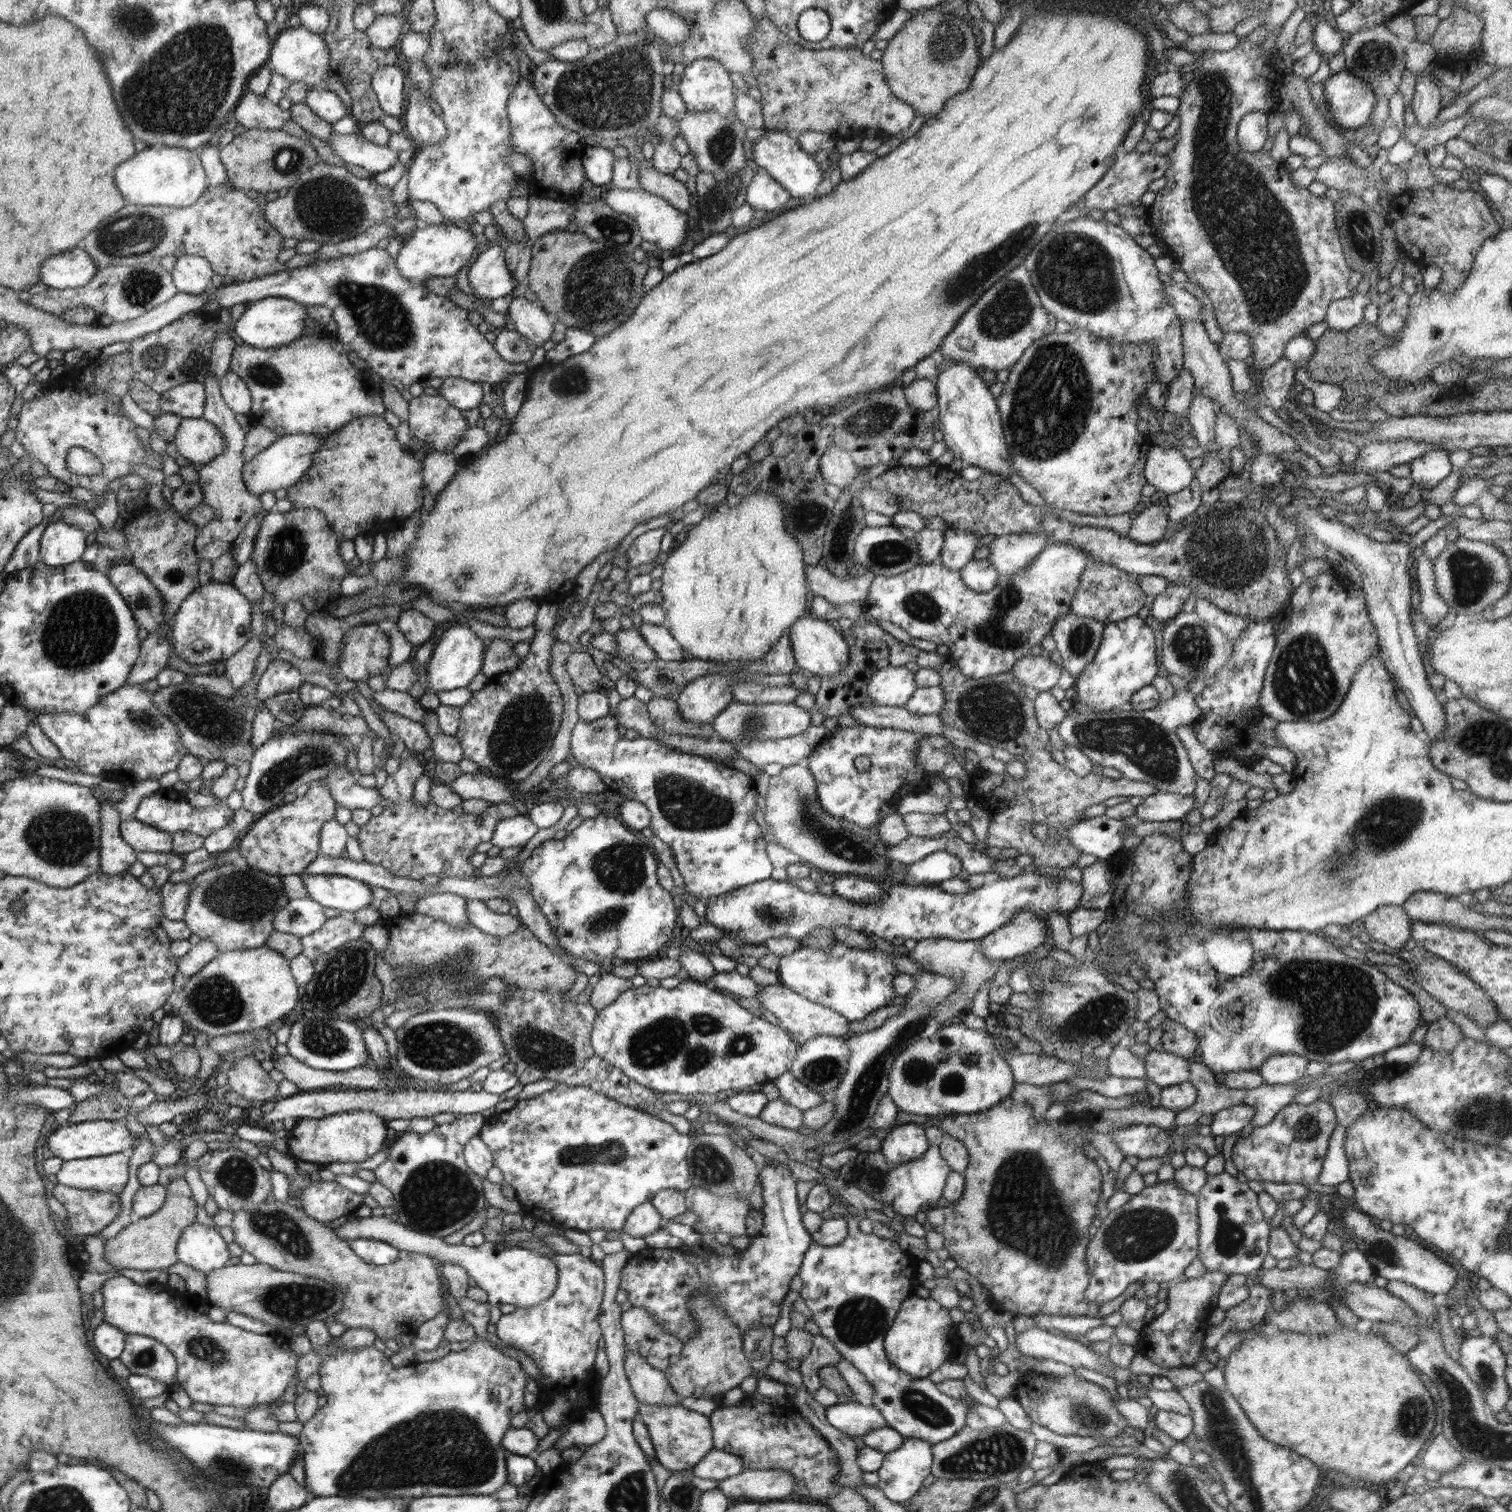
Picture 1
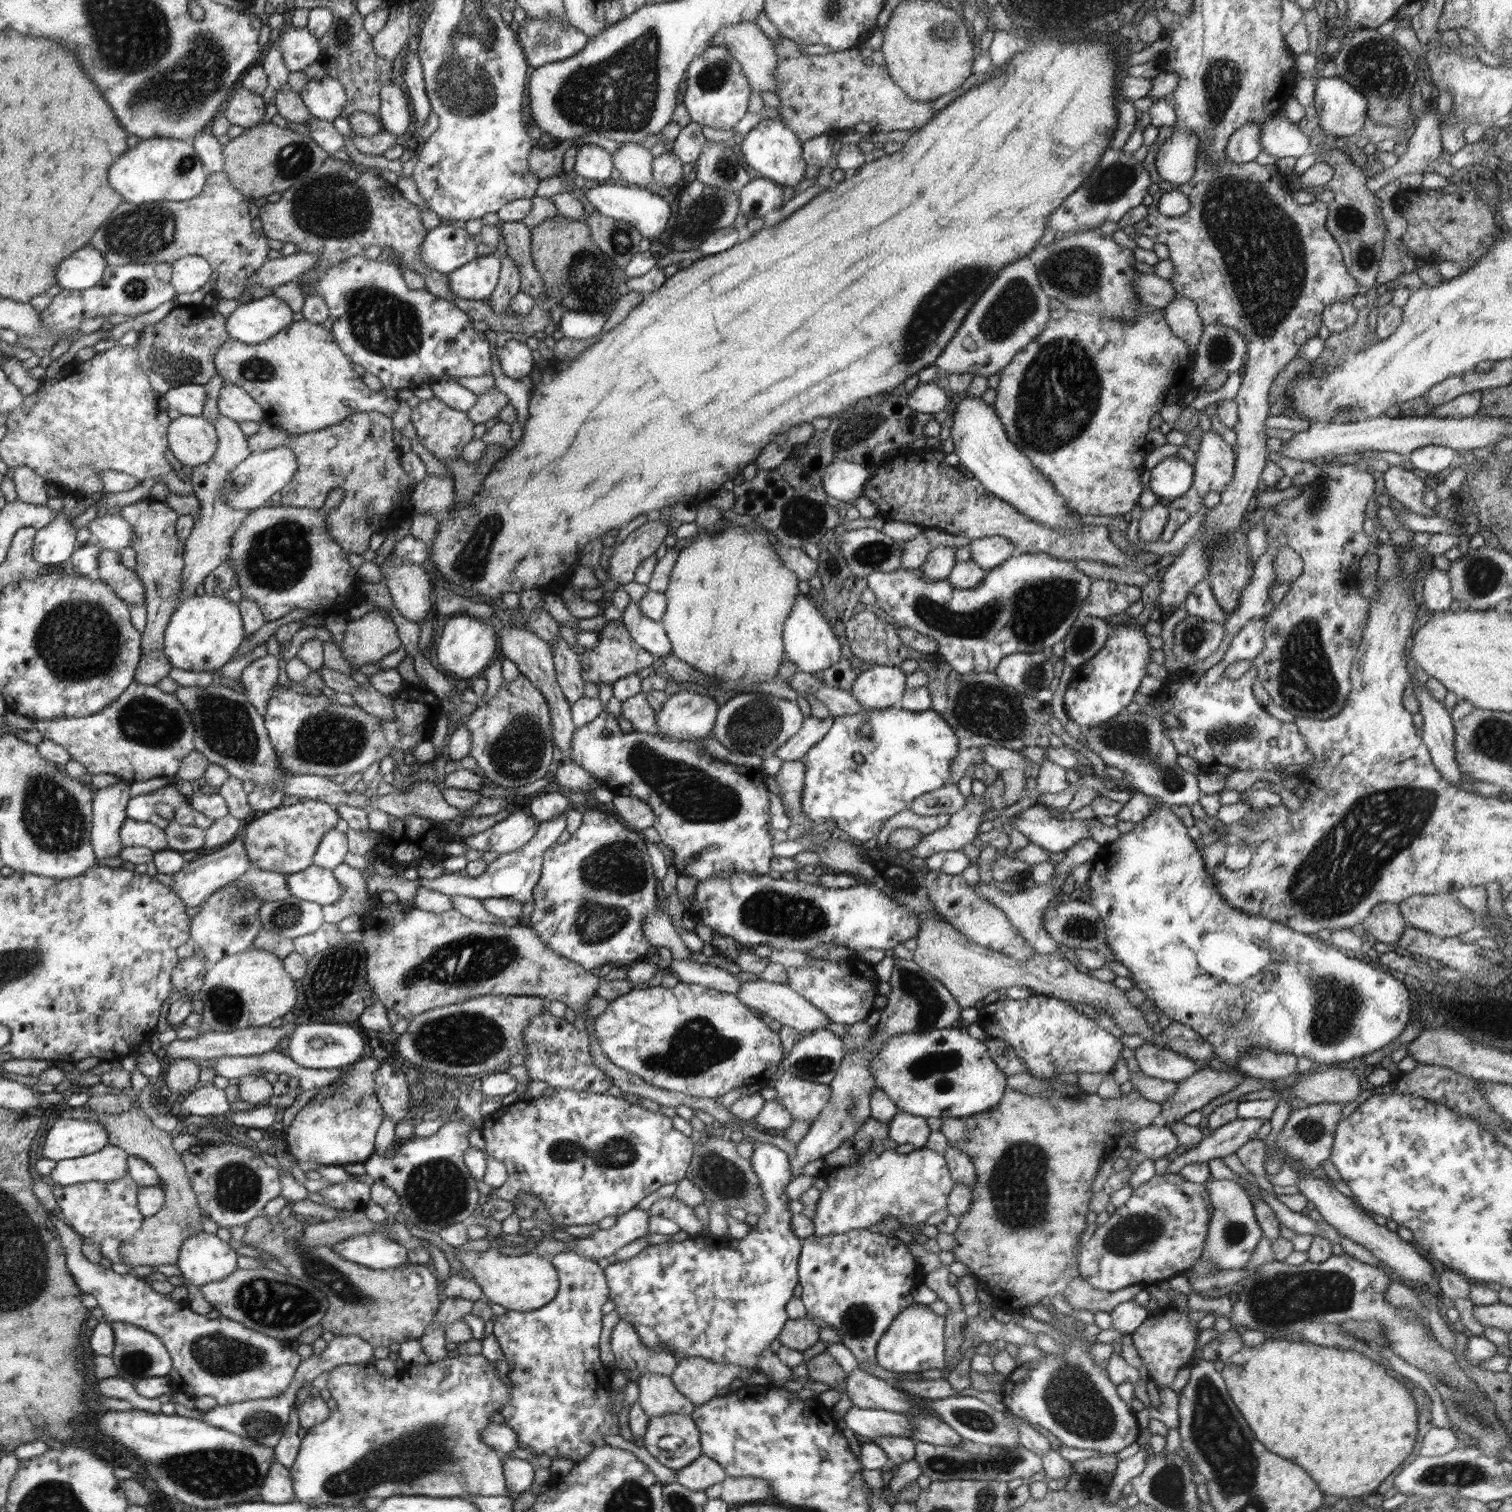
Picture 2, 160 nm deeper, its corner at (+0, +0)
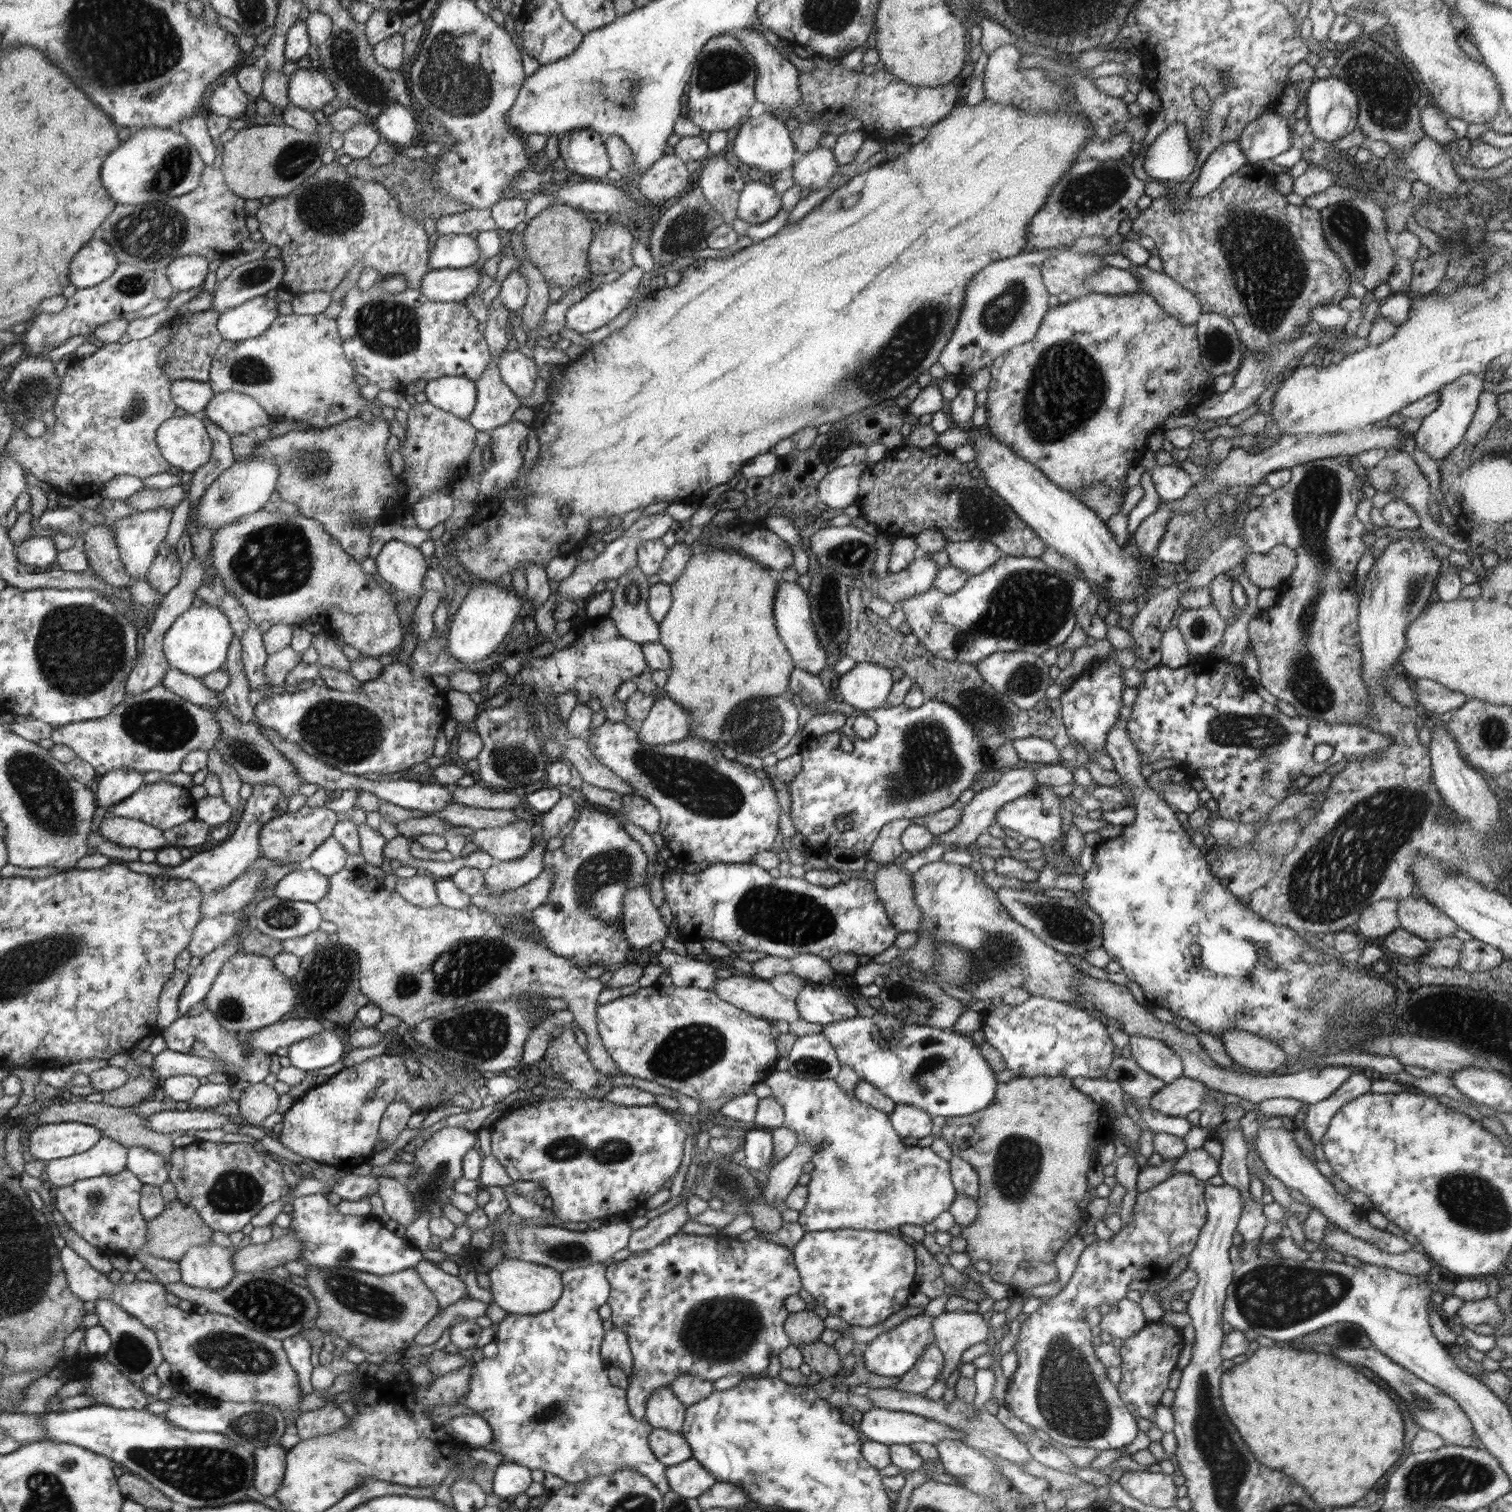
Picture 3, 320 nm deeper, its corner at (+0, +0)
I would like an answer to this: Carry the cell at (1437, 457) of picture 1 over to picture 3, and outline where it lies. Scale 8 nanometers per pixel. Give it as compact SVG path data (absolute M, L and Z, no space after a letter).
M1466 375L1457 381L1445 384L1439 390L1439 405L1421 420L1422 423L1415 432L1416 447L1430 454L1430 458L1436 460L1438 464L1443 462L1450 452L1465 440L1465 432L1474 418L1479 394L1485 385L1477 375Z

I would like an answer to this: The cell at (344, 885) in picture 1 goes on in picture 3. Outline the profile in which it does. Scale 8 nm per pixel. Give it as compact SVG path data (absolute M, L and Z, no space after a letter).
M307 866L296 868L273 887L273 896L282 900L314 903L323 899L330 886L329 877Z

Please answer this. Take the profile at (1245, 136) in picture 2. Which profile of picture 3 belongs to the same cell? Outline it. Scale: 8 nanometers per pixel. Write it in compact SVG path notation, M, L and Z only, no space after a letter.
M1237 140L1219 146L1198 168L1198 177L1190 190L1190 196L1202 198L1202 196L1216 191L1223 180L1229 178L1245 164L1248 164L1247 158L1240 150Z

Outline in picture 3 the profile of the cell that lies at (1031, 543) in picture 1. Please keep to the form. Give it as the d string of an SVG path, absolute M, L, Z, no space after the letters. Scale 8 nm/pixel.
M982 540L948 541L943 549L948 554L949 565L963 570L968 577L984 572L1004 554L999 546Z

